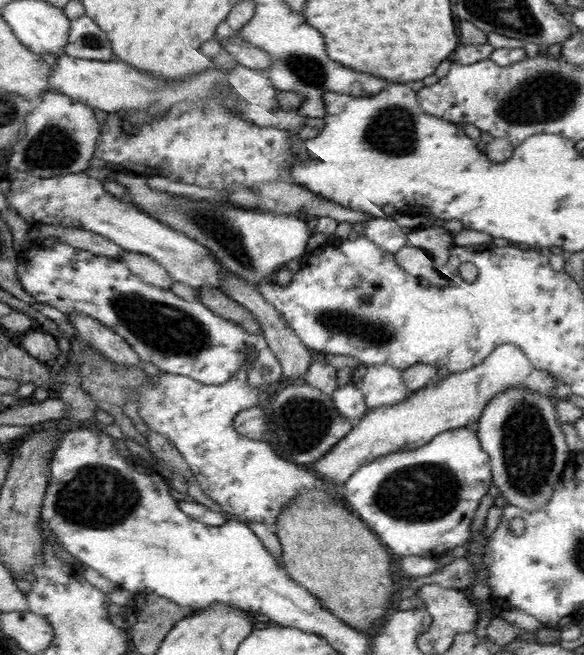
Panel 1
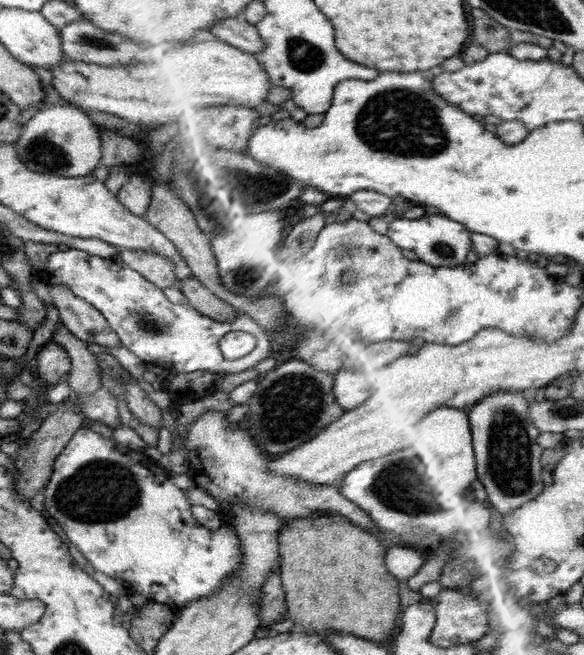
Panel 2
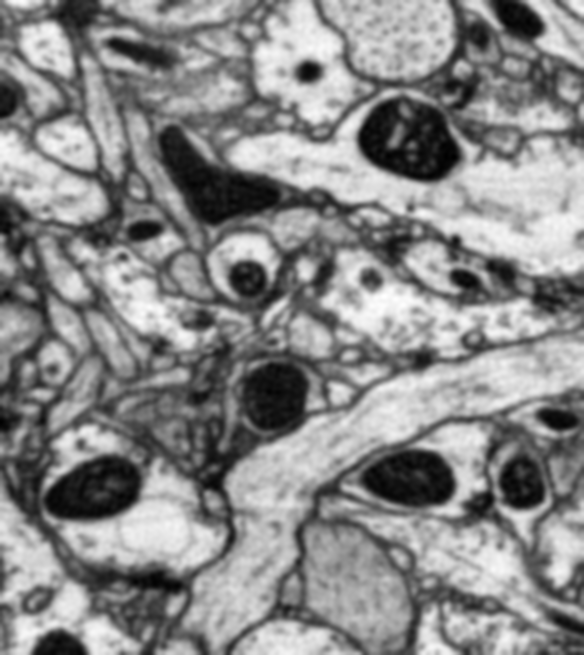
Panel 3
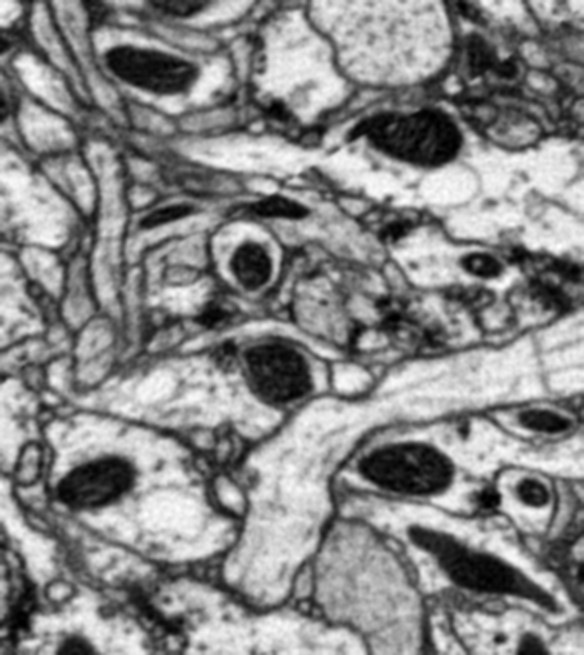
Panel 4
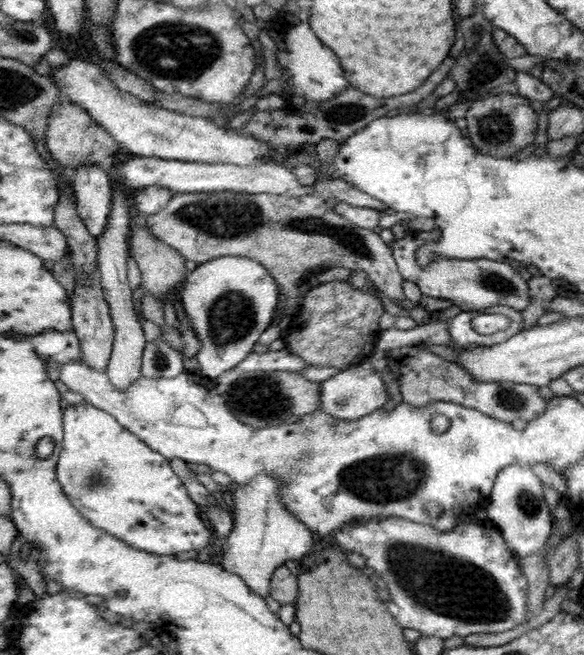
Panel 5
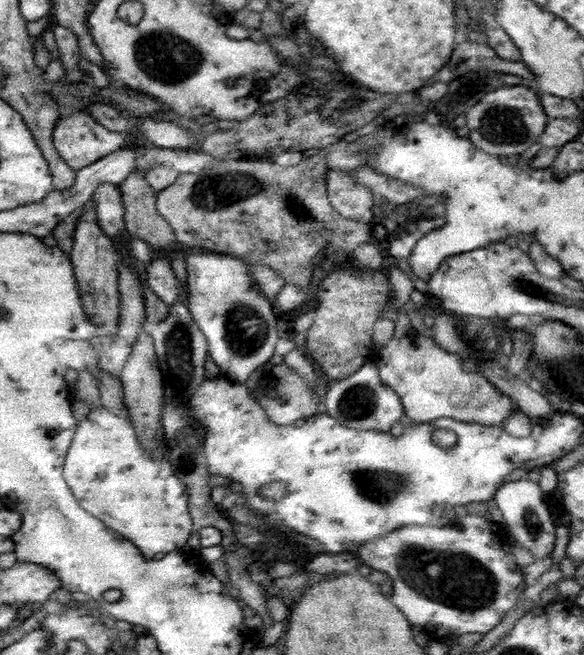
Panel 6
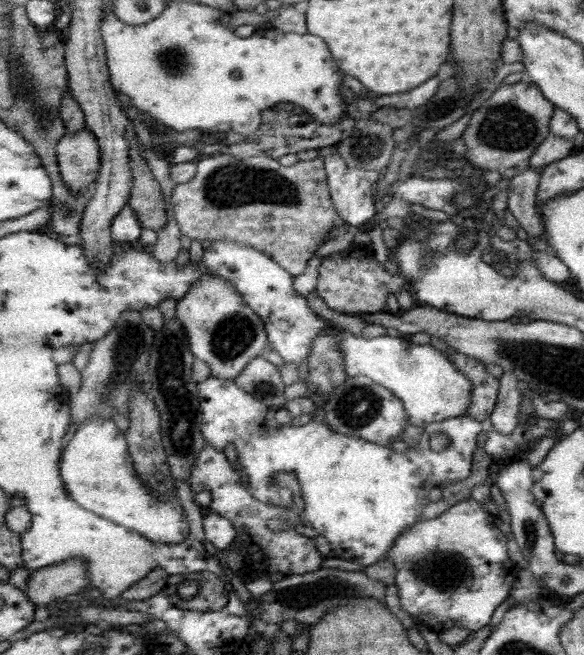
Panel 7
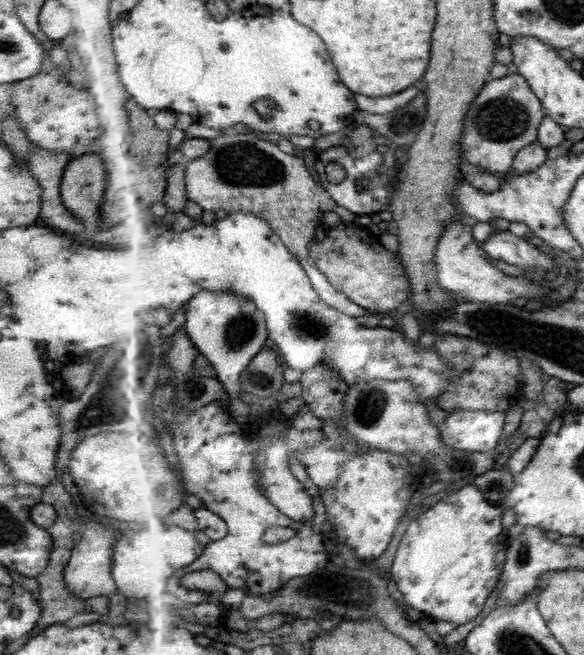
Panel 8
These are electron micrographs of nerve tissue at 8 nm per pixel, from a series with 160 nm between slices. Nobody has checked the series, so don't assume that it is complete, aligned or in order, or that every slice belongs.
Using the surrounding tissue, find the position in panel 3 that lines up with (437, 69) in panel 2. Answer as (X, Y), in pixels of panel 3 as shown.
(433, 78)

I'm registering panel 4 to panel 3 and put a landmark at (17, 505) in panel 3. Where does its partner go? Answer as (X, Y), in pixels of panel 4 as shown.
(19, 501)

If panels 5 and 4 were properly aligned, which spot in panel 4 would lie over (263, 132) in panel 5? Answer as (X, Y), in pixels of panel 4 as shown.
(250, 137)

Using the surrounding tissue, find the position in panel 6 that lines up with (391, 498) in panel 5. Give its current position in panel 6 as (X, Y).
(396, 500)

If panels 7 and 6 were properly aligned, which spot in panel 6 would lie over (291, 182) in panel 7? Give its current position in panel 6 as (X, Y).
(289, 179)

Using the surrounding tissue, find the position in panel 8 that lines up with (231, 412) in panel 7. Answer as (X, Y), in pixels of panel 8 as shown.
(235, 409)

